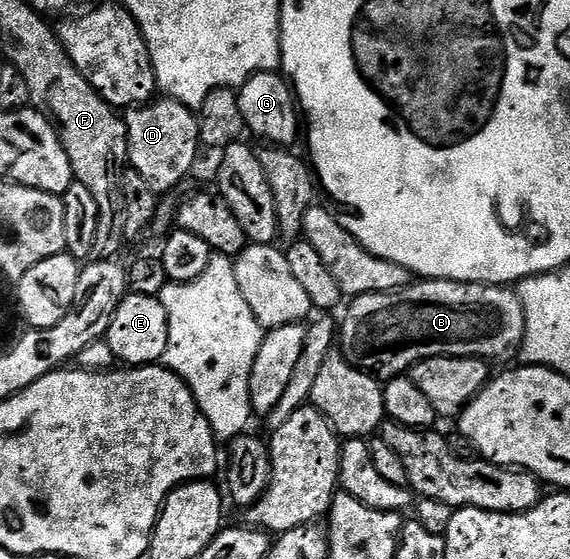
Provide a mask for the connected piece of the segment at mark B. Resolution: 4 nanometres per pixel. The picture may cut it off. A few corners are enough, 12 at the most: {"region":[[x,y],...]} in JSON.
{"region":[[415,280],[356,294],[337,342],[375,378],[426,358],[511,358],[518,293]]}

